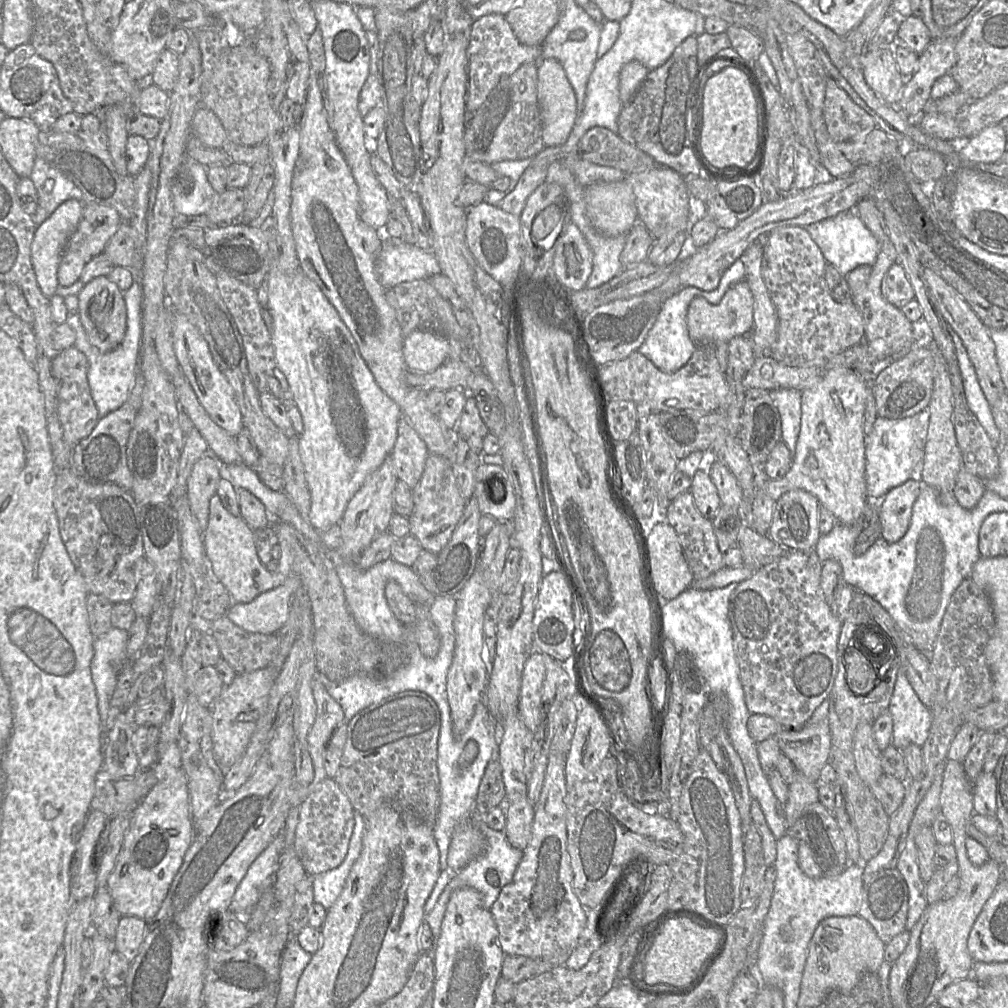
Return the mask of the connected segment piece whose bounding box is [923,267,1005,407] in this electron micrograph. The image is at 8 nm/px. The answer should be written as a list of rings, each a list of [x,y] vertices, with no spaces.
[[[924,267],[923,278],[926,282],[932,298],[946,319],[947,323],[961,338],[967,350],[970,361],[975,369],[981,389],[990,405],[995,405],[1005,392],[1005,385],[997,364],[995,344],[991,338],[989,328],[981,321],[968,302],[942,277],[933,270]]]

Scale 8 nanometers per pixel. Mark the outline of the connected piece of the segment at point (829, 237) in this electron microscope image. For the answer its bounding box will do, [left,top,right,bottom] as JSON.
[805,211,880,277]

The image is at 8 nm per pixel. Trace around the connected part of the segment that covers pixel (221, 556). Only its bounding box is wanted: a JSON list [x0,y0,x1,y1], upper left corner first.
[203,494,293,603]

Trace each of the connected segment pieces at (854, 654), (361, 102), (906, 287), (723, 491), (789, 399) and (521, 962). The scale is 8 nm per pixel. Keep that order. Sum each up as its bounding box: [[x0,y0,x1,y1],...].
[[844,646,876,695],[358,31,385,117],[881,263,915,309],[699,451,743,507],[770,388,801,456],[501,953,570,984]]

